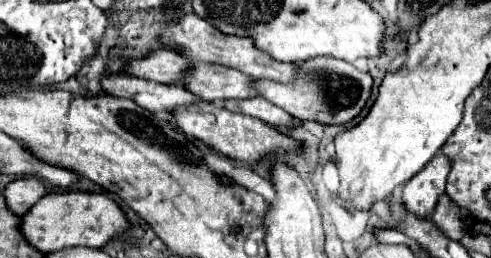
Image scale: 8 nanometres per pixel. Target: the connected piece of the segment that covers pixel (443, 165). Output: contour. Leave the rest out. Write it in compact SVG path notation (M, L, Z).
M444 153L434 155L434 159L428 165L424 165L424 169L418 171L404 187L402 201L408 207L408 211L420 217L430 217L436 199L444 193L450 169L452 163Z

